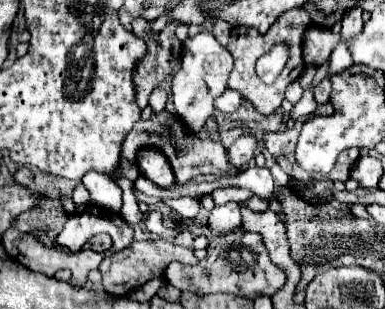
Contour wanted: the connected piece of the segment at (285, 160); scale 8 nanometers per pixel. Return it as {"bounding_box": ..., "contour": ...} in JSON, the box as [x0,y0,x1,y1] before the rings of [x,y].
{"bounding_box":[264,119,314,181],"contour":[[[306,119],[296,121],[296,125],[292,129],[286,129],[282,133],[266,133],[264,135],[264,145],[268,147],[268,151],[274,155],[274,159],[280,163],[280,167],[292,177],[292,179],[300,179],[300,181],[312,181],[314,177],[304,171],[302,167],[296,165],[294,161],[294,149],[296,149],[296,141],[300,135],[300,125]]]}

